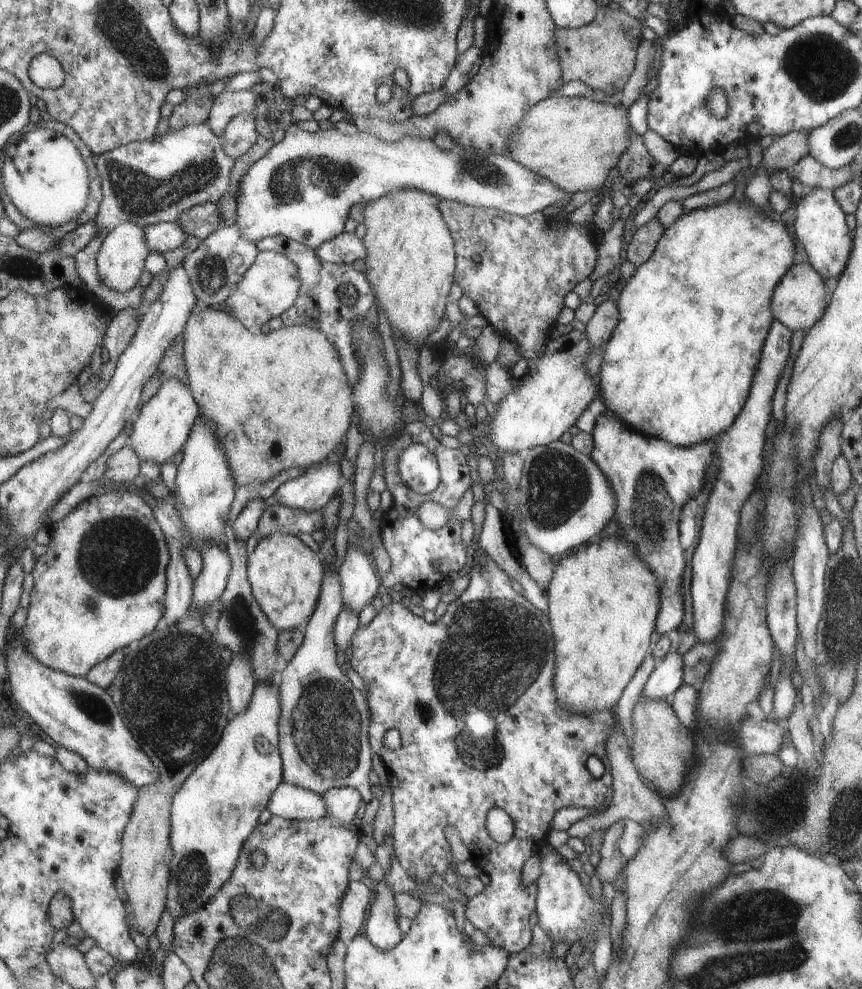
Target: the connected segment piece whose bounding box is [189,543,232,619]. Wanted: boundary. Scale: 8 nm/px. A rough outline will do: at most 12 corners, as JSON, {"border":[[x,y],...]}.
{"border":[[225,543],[200,548],[192,584],[195,610],[223,592],[232,566]]}

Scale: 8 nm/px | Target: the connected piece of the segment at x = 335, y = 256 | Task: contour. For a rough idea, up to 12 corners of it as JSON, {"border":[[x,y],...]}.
{"border":[[340,232],[314,248],[323,262],[364,260],[362,237]]}

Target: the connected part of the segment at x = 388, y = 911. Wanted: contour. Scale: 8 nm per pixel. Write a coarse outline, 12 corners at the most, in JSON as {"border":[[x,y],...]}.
{"border":[[379,881],[364,935],[382,951],[403,937],[396,896]]}

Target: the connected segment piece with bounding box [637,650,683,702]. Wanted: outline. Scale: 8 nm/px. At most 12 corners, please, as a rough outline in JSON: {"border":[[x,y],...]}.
{"border":[[669,650],[638,697],[666,699],[682,683],[682,656]]}

